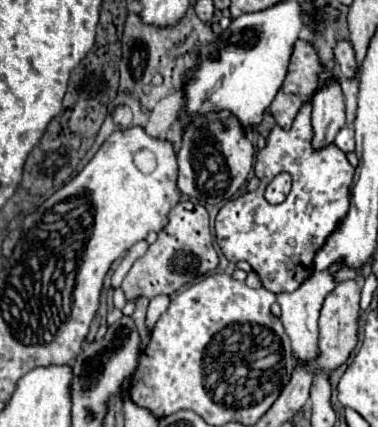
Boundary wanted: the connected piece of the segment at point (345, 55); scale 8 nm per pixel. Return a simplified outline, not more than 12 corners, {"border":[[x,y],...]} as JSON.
{"border":[[340,41],[334,49],[340,73],[354,79],[358,61],[348,41]]}

